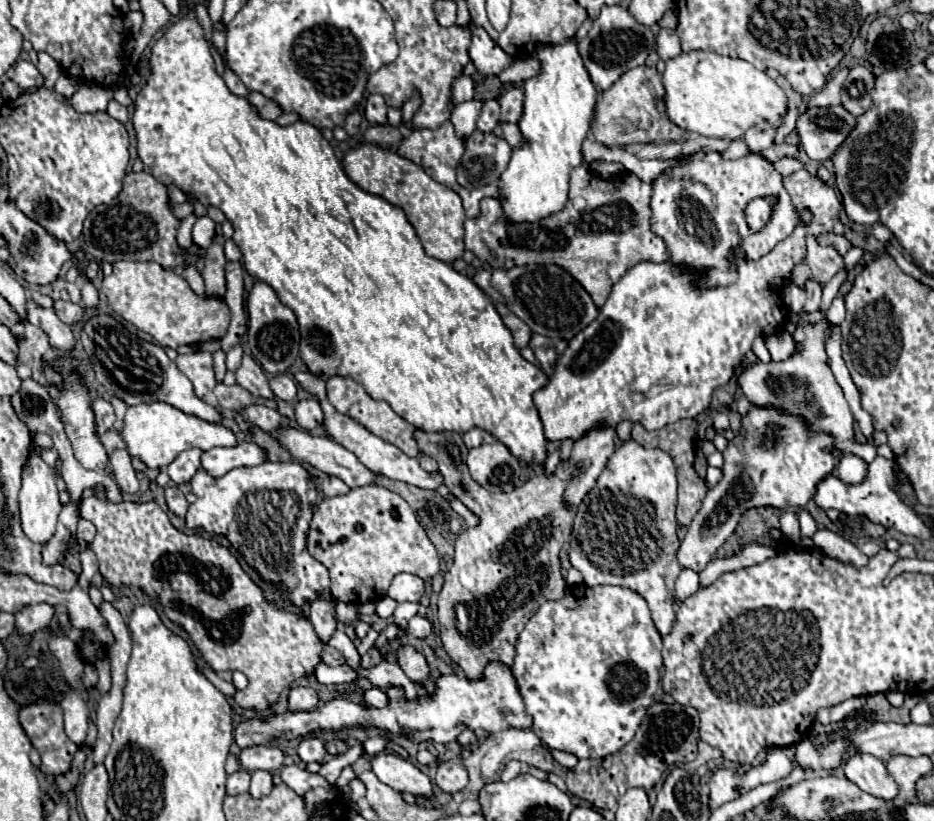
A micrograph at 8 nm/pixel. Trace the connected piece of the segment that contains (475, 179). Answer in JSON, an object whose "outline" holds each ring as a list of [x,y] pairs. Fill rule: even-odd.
{"outline":[[[478,129],[466,137],[466,153],[458,167],[464,187],[482,187],[498,181],[512,157],[512,149],[504,137],[480,133]]]}

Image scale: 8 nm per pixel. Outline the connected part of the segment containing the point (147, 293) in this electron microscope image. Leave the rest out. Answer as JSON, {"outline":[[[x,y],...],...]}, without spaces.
{"outline":[[[116,261],[112,275],[104,277],[102,293],[108,297],[110,307],[136,329],[152,335],[162,347],[178,349],[182,345],[204,343],[210,339],[222,339],[230,325],[230,311],[222,299],[202,301],[174,271],[166,271],[160,265]]]}

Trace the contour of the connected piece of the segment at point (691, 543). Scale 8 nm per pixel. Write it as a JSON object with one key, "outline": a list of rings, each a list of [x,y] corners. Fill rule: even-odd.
{"outline":[[[754,405],[742,415],[742,429],[736,433],[726,451],[722,479],[710,487],[700,511],[692,519],[686,537],[678,549],[682,567],[702,571],[716,555],[718,547],[734,533],[740,517],[754,507],[798,509],[814,499],[816,487],[838,465],[834,437],[826,431],[814,431],[800,415],[788,415],[774,405]]]}

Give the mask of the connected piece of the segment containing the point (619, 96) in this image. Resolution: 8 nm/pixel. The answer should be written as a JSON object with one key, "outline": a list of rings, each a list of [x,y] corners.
{"outline":[[[640,65],[626,71],[608,91],[602,93],[602,99],[596,103],[592,119],[592,137],[606,147],[630,149],[634,145],[670,145],[690,141],[690,133],[674,125],[664,109],[664,85],[656,67]]]}

